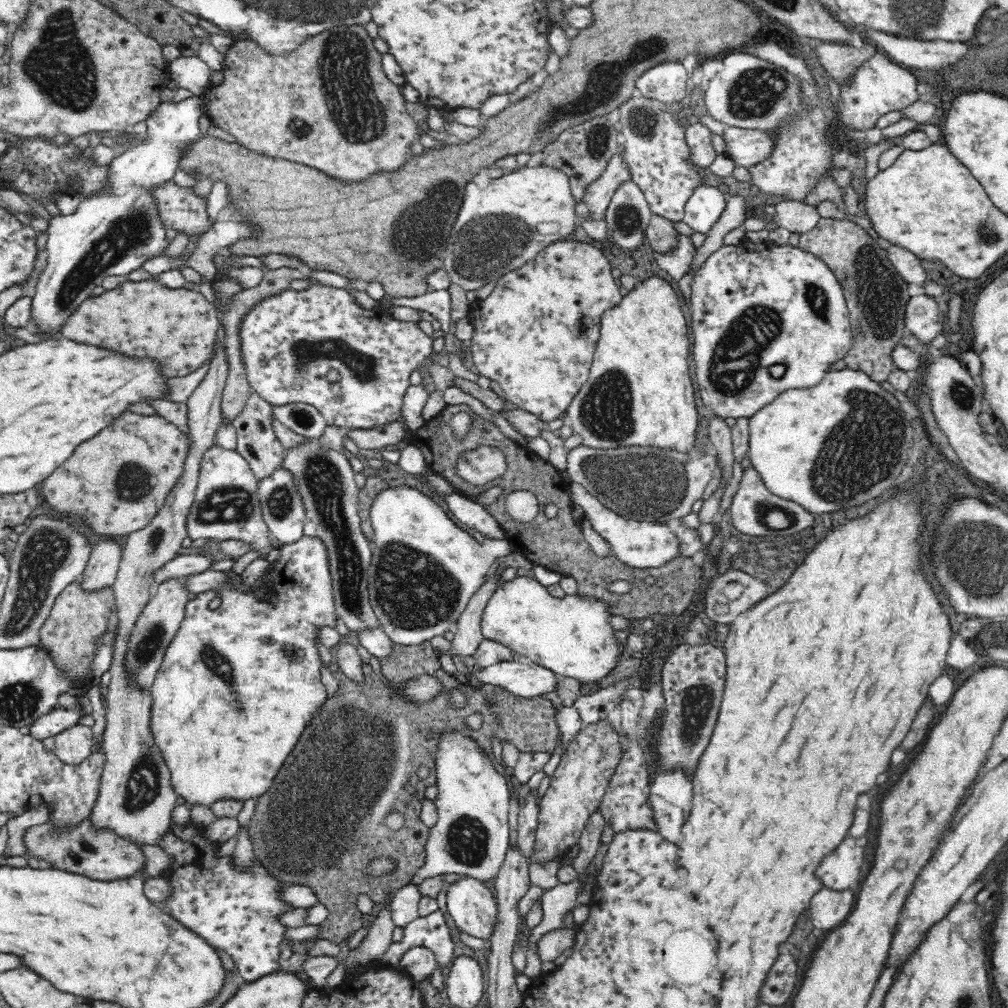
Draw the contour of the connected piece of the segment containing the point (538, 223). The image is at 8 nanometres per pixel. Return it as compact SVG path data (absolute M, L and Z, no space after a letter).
M543 166L523 167L492 179L487 188L479 188L473 182L465 185L461 205L449 235L456 236L462 232L474 218L512 216L526 222L526 226L534 231L532 254L538 254L551 244L562 241L574 230L577 217L574 206L569 181L561 172Z

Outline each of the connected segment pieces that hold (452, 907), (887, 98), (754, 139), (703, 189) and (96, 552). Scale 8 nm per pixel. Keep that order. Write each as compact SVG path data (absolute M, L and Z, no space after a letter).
M463 876L447 889L448 914L464 934L492 941L499 918L499 904L489 884Z
M872 54L863 66L856 71L856 78L848 90L842 90L840 102L836 104L839 112L838 118L846 122L852 128L860 129L872 128L877 119L887 112L900 110L903 106L912 104L918 99L916 93L917 81L908 70L904 70L887 60L883 54Z
M726 127L722 132L724 156L734 166L748 166L763 159L771 149L771 142L765 134L756 131L744 131L740 128Z
M696 185L683 206L684 224L705 235L723 211L725 199L717 187Z
M109 536L106 540L100 540L95 545L90 556L84 575L84 585L88 589L112 586L117 576L117 570L123 551L122 538Z

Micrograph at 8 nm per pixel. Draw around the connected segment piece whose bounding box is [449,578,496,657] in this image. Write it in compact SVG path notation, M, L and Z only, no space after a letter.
M495 578L489 581L468 604L468 608L462 612L456 627L453 629L455 638L452 640L452 649L449 654L476 656L480 644L485 639L481 629L481 620L488 600L496 590Z

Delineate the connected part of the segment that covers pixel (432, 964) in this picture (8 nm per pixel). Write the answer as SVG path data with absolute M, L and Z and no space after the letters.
M416 947L403 952L393 970L397 970L399 976L405 975L414 987L430 979L436 968L436 955L427 948Z

